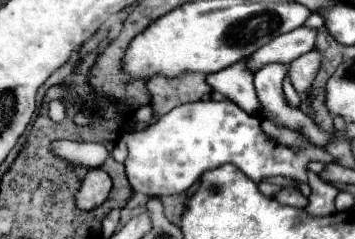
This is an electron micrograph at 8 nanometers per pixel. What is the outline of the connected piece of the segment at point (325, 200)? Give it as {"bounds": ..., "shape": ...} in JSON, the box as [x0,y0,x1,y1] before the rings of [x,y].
{"bounds":[306,170,339,215],"shape":[[[307,170],[307,175],[308,185],[312,189],[312,193],[308,197],[310,205],[306,207],[306,211],[310,215],[332,215],[332,213],[336,213],[334,197],[338,195],[339,190],[332,183],[323,181],[310,170]]]}

